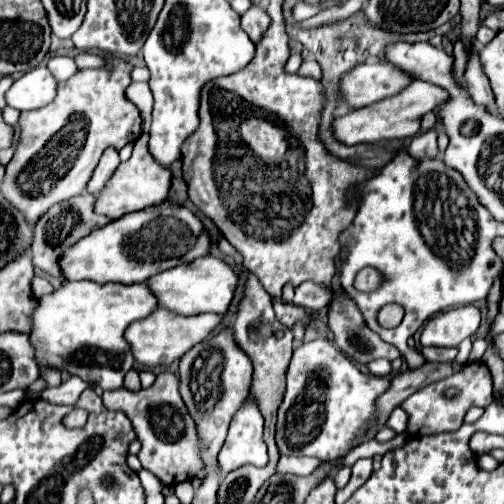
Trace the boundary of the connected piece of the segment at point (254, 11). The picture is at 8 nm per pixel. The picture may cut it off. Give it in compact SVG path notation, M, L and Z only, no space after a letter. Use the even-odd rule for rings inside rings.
M252 6L250 12L246 12L242 16L242 28L244 28L244 32L250 36L250 40L254 44L260 42L260 38L264 36L268 24L270 24L270 18L260 6Z

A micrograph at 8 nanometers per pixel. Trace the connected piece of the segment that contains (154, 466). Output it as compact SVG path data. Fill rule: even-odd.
M160 372L156 376L156 382L148 390L132 392L128 388L116 388L106 390L102 394L102 400L106 408L110 410L122 410L132 420L132 426L138 434L138 440L142 444L142 450L138 452L138 458L146 470L150 470L164 486L174 488L176 484L194 480L204 470L202 460L202 448L200 448L200 434L196 428L194 418L190 416L182 396L180 396L180 380L172 372ZM148 396L146 410L140 410L140 402Z

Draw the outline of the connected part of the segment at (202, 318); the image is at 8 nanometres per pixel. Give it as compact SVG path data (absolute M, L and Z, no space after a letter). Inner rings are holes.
M158 308L158 312L152 312L152 316L138 320L136 324L130 324L126 332L126 340L132 344L132 352L136 362L154 368L154 366L166 366L178 360L184 352L188 352L192 346L200 344L208 334L214 332L214 328L222 322L222 314L198 314L198 316L182 316L176 312L170 312L166 308Z

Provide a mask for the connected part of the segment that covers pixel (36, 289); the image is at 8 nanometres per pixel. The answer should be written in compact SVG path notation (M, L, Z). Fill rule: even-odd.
M36 276L34 284L32 284L32 292L34 292L36 298L42 298L42 296L46 296L46 294L52 292L52 284L46 278L38 278Z

